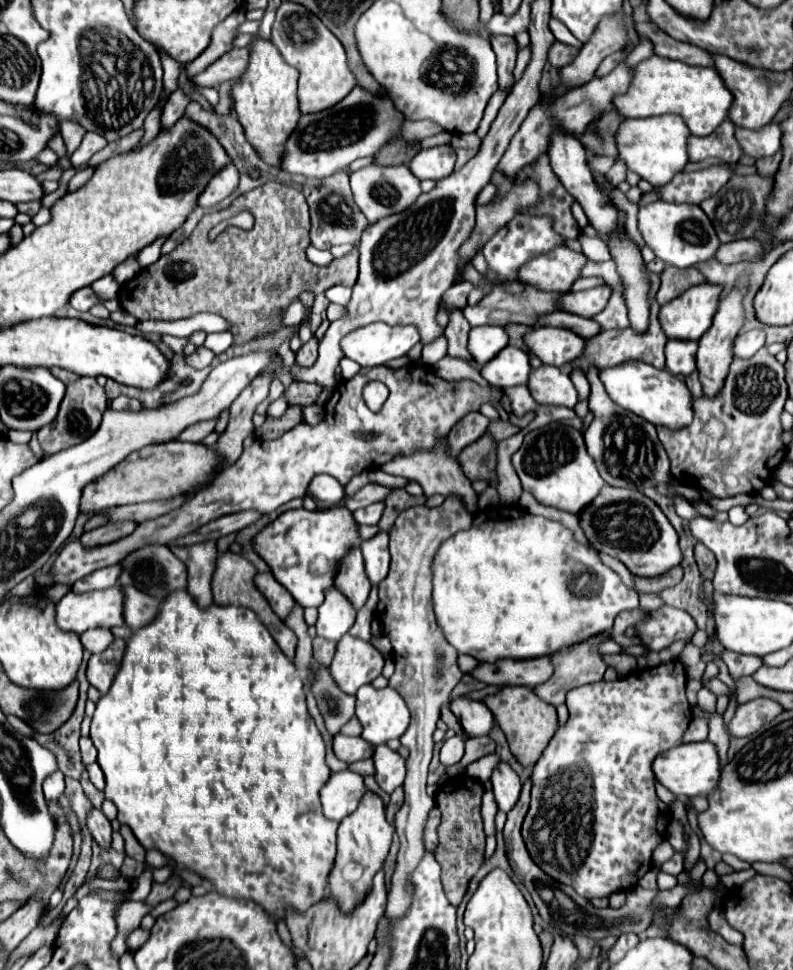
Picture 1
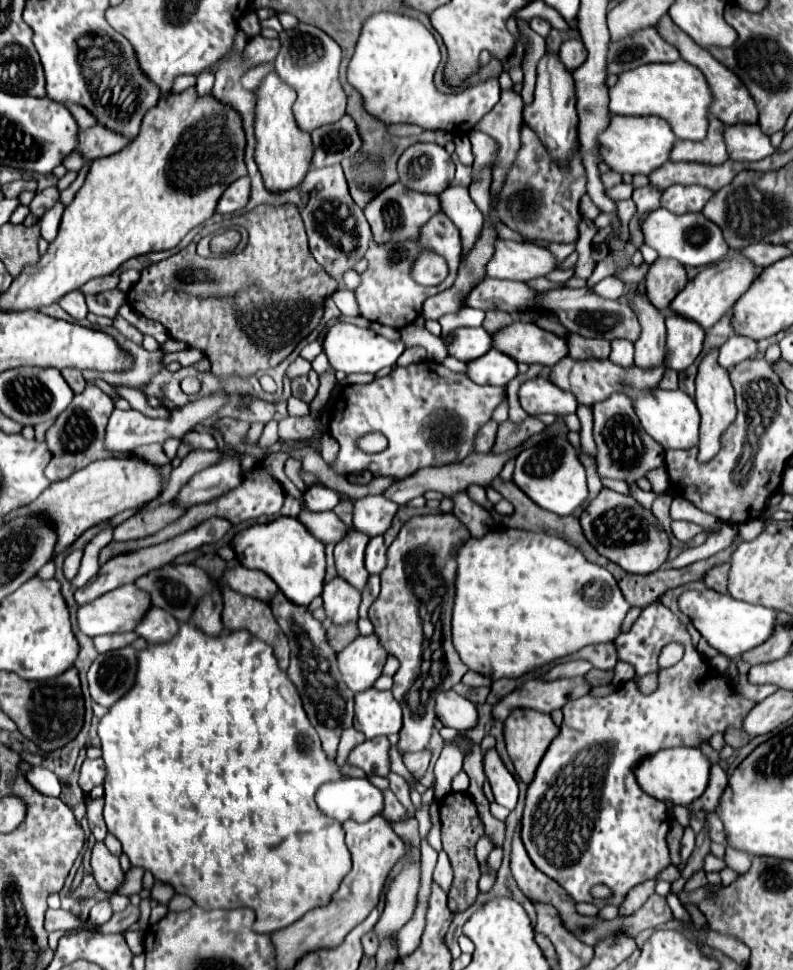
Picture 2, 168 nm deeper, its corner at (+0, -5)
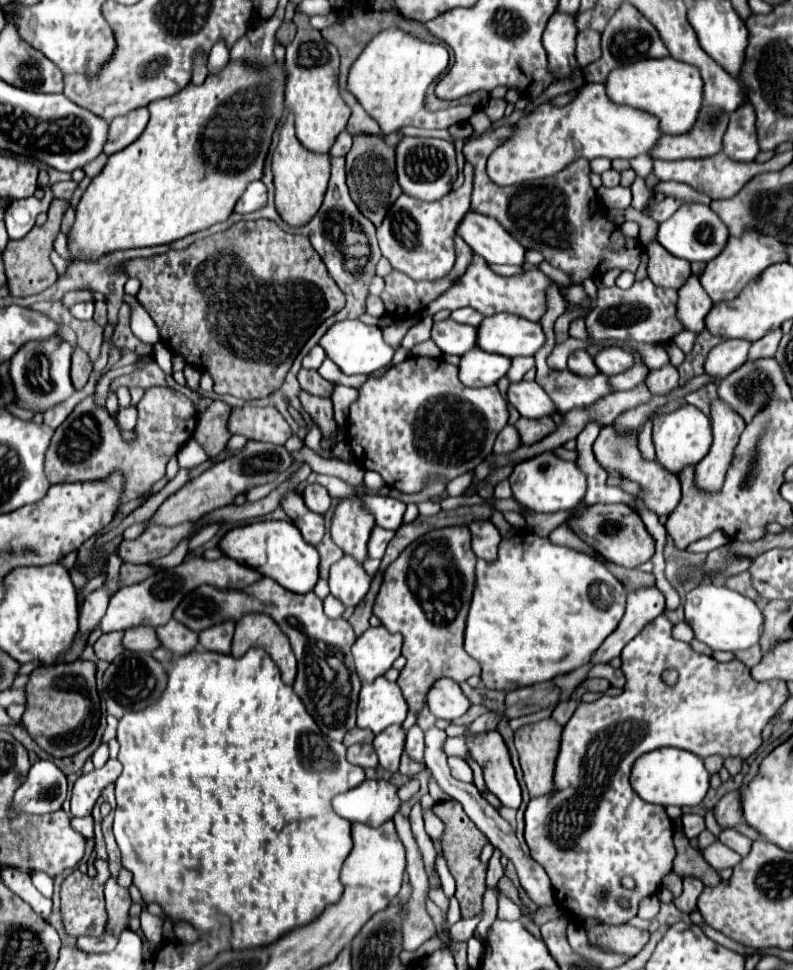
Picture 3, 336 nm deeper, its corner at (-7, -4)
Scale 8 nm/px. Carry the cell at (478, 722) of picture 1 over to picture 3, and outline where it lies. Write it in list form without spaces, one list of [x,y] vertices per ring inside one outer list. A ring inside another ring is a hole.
[[[437,679],[433,683],[433,687],[427,693],[427,705],[429,711],[439,717],[439,719],[447,719],[453,721],[457,717],[461,717],[467,709],[469,709],[469,699],[463,695],[461,687],[453,681],[453,679]]]

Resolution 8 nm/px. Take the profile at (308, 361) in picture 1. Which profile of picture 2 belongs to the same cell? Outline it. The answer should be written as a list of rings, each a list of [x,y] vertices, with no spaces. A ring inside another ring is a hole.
[[[314,370],[292,380],[292,394],[304,402],[312,402],[316,390],[318,390],[318,374]]]

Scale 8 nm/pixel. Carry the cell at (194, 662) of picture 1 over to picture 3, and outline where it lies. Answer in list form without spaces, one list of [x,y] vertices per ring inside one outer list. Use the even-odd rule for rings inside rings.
[[[261,649],[247,651],[241,659],[233,659],[231,655],[221,653],[207,653],[207,651],[191,651],[183,657],[173,657],[173,669],[169,671],[169,683],[159,699],[159,705],[151,705],[151,709],[143,709],[139,713],[127,713],[119,721],[117,727],[117,741],[121,743],[119,761],[123,763],[123,773],[115,783],[115,823],[113,833],[117,845],[121,849],[123,867],[131,871],[133,885],[139,889],[143,901],[157,903],[163,913],[171,919],[171,923],[191,923],[201,933],[217,933],[219,931],[219,915],[229,917],[231,921],[231,949],[249,949],[271,945],[285,933],[305,927],[315,921],[323,909],[341,897],[341,881],[339,871],[349,855],[353,841],[351,841],[351,823],[339,817],[331,809],[331,799],[347,789],[357,787],[365,779],[365,771],[357,765],[347,761],[347,749],[343,743],[327,739],[321,735],[319,727],[305,711],[305,705],[293,693],[291,687],[283,685],[281,673],[269,655],[263,655]]]

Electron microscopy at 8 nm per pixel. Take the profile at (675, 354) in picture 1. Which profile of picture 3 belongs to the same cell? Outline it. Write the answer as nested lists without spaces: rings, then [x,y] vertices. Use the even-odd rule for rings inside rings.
[[[691,275],[687,283],[679,289],[679,301],[677,311],[679,319],[685,325],[685,329],[693,333],[701,333],[705,329],[703,321],[709,309],[713,307],[713,301],[707,297],[705,289],[699,283],[699,275]]]

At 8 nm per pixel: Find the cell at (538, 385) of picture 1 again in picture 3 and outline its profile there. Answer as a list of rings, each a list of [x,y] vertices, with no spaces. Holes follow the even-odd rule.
[[[535,381],[511,383],[507,389],[507,401],[521,413],[521,417],[527,419],[539,419],[555,413],[551,399],[547,399],[547,393]]]

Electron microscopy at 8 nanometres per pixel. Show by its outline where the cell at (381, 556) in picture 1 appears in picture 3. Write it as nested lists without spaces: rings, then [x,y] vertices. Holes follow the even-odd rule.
[[[375,525],[371,531],[371,537],[369,537],[369,543],[367,543],[367,555],[371,559],[383,559],[383,553],[385,553],[389,541],[393,539],[393,535],[395,535],[395,531]]]

